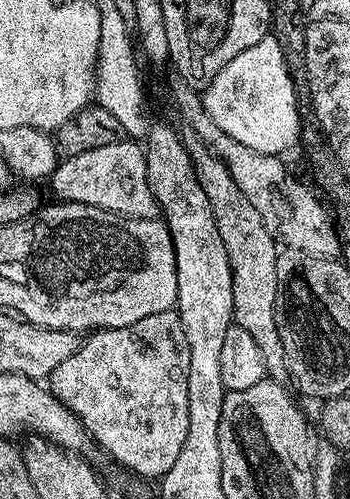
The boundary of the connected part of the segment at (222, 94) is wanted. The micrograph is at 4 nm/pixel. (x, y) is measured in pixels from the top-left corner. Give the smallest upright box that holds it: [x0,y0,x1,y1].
[203,35,303,154]

